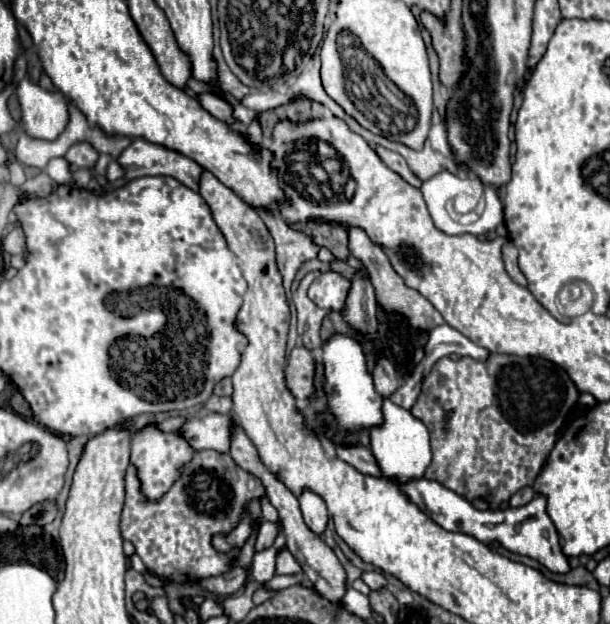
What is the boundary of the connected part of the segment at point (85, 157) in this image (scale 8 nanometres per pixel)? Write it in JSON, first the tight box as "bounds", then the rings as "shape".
{"bounds":[65,142,99,172],"shape":[[[85,142],[71,146],[69,152],[65,154],[65,160],[67,160],[69,166],[71,166],[71,172],[75,172],[75,170],[79,170],[79,168],[89,168],[89,170],[93,170],[97,158],[99,158],[99,154],[97,154],[89,144],[85,144]]]}

